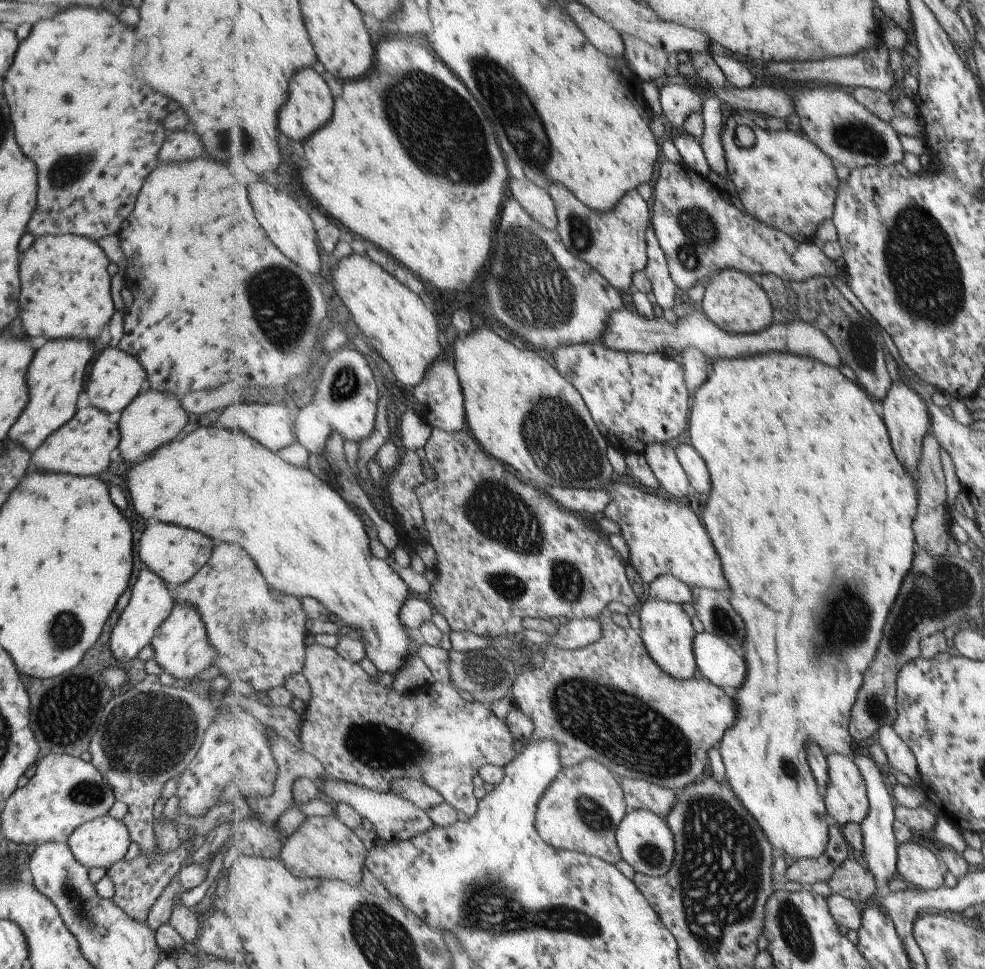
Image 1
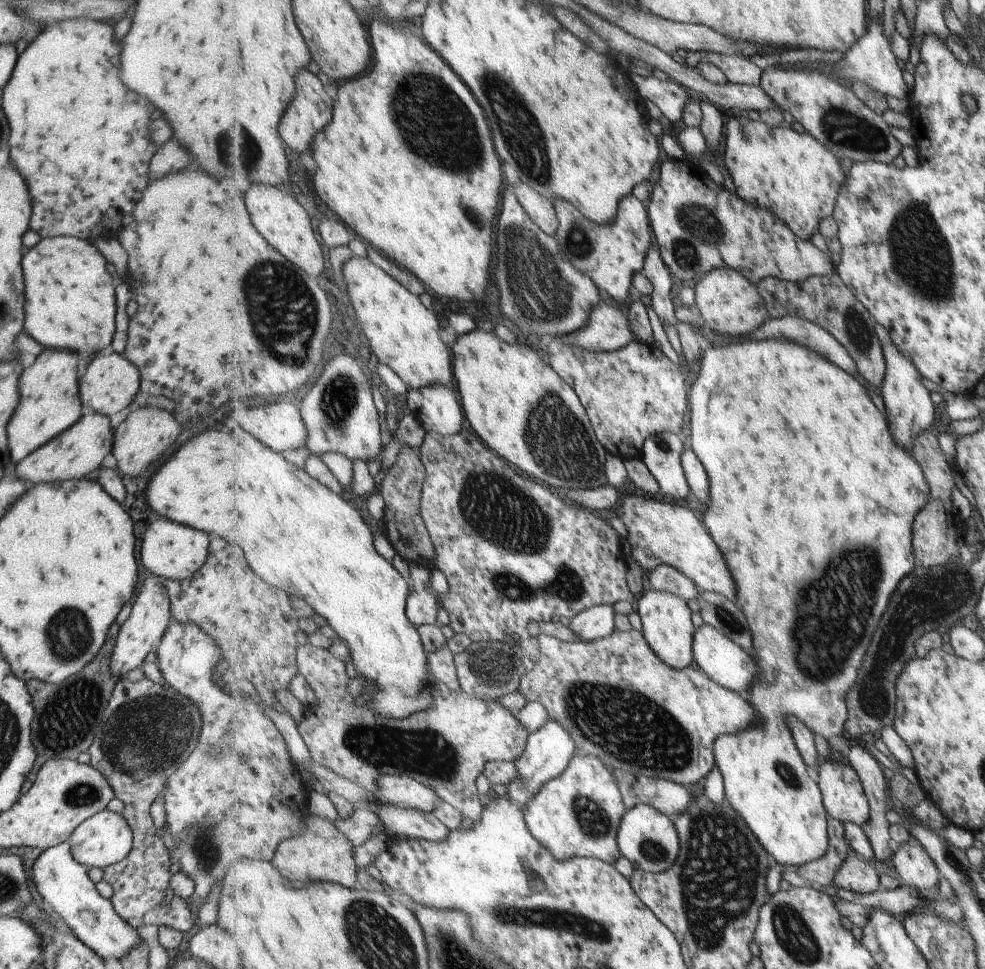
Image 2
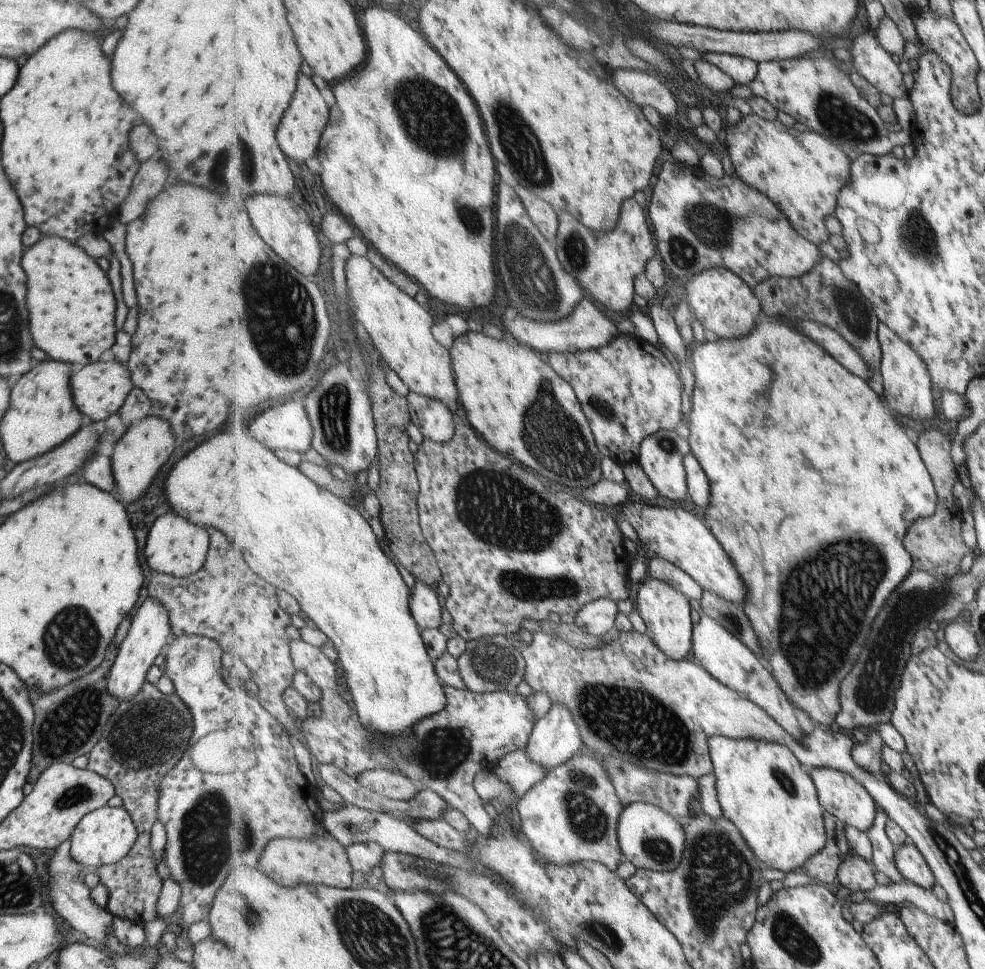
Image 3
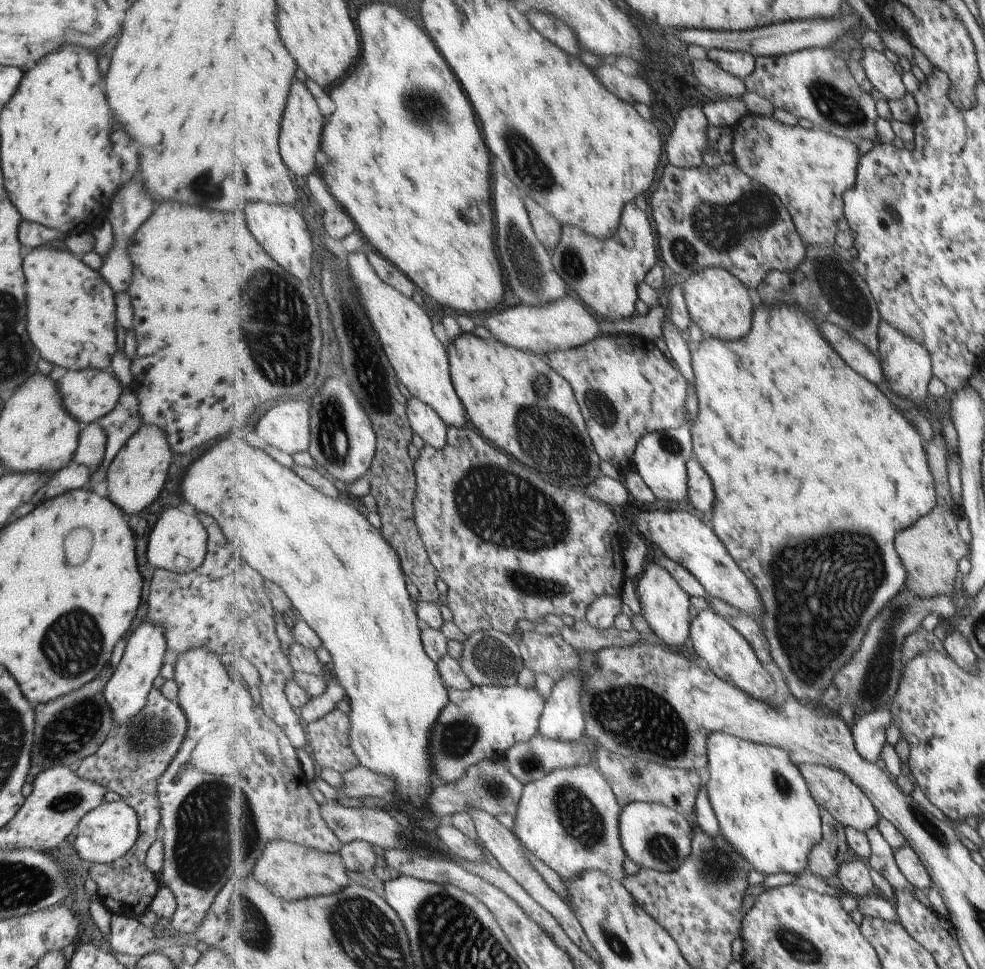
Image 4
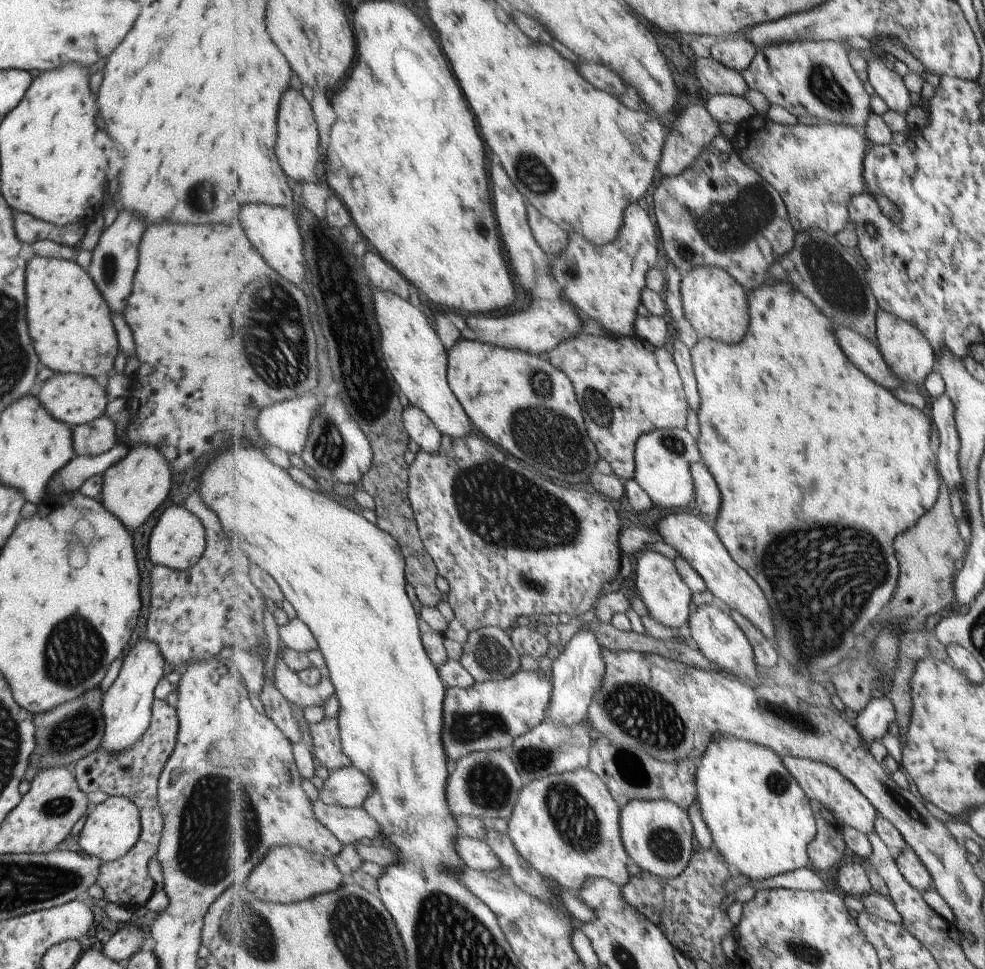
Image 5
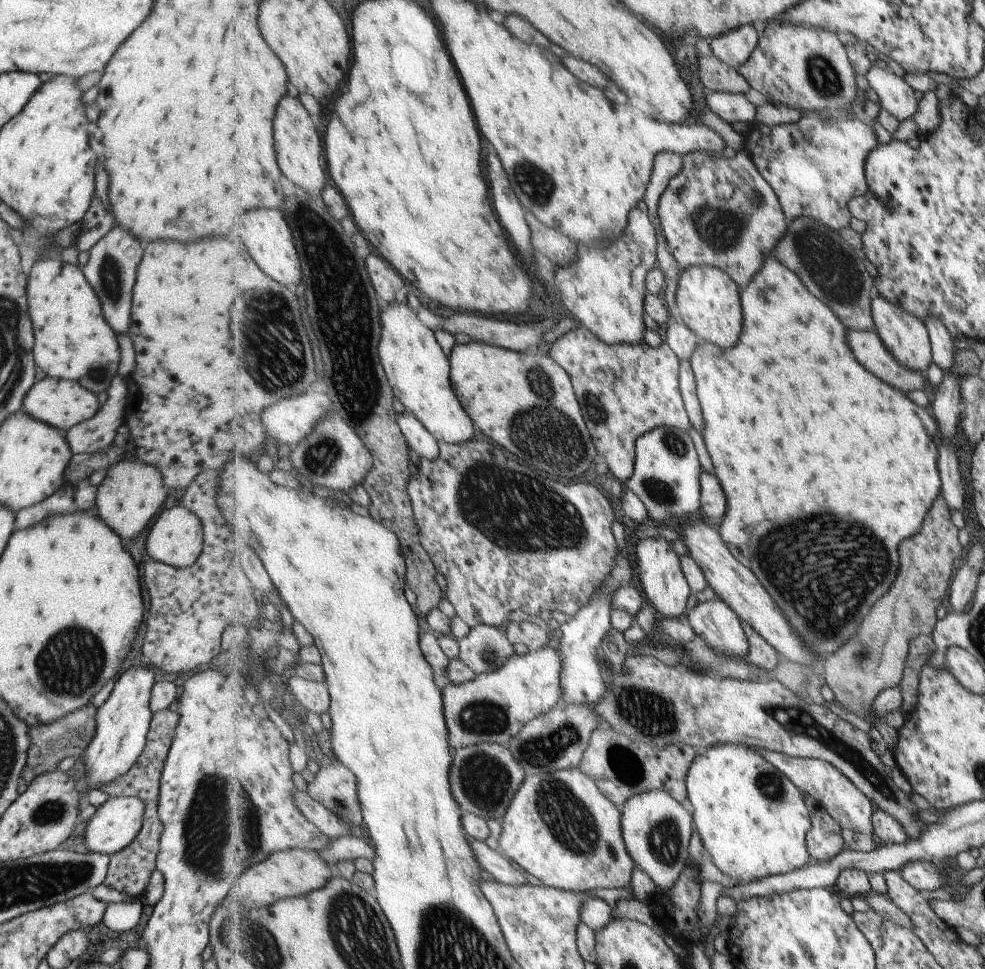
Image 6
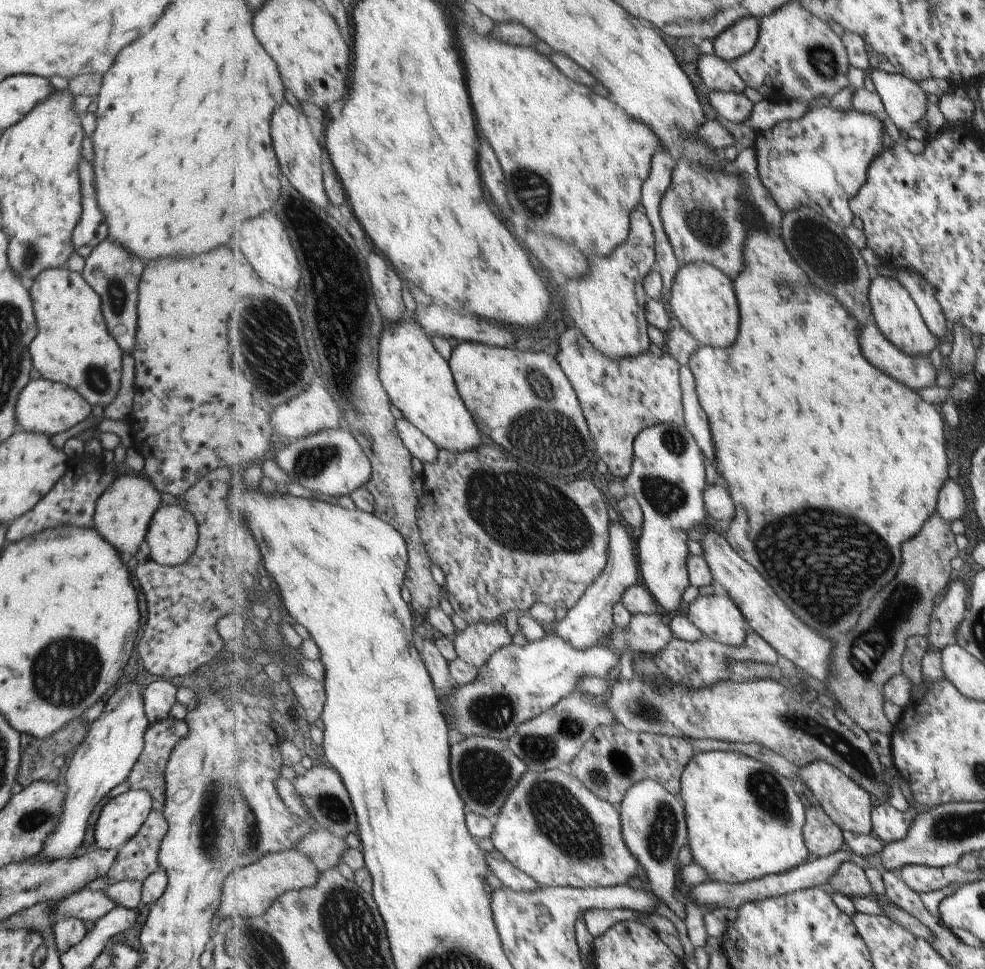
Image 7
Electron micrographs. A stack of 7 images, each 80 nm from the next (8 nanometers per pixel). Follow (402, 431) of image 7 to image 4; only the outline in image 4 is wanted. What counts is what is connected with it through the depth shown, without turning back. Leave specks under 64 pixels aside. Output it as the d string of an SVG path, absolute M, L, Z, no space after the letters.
M416 396L408 399L408 417L411 426L427 445L441 450L448 443L450 424L429 403Z

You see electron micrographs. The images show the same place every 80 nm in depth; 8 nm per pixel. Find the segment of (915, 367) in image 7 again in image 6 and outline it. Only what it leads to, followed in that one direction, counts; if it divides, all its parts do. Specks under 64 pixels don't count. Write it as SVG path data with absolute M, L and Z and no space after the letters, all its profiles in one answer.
M851 329L851 334L847 334L847 342L855 358L859 358L859 362L863 362L867 370L883 378L887 384L903 392L921 390L926 379L923 373L903 368L895 360L894 355L890 354L890 350L884 345L877 332Z

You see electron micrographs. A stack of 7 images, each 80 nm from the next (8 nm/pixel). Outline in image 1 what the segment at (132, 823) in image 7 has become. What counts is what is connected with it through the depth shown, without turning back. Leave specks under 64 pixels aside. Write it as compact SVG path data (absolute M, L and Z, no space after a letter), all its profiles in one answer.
M108 815L91 819L84 822L71 832L65 841L73 858L85 868L108 869L114 862L121 861L127 852L130 838L126 826L122 821L115 820Z

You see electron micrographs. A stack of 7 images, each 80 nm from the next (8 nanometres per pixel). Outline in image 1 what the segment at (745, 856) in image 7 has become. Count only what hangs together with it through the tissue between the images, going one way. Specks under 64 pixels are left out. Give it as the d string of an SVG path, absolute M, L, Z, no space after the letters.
M767 354L761 358L745 360L719 359L713 362L712 367L711 378L699 387L693 400L688 431L692 445L703 456L711 470L713 490L709 494L709 502L705 505L702 517L707 522L707 528L711 530L711 538L715 538L715 546L719 546L723 570L727 574L727 582L731 582L731 604L741 614L747 626L745 654L747 666L751 666L751 674L747 674L747 682L738 688L735 698L738 704L738 720L726 730L719 748L726 764L727 780L739 794L741 802L745 802L751 814L759 820L775 851L787 853L797 861L819 858L830 844L830 826L827 822L825 798L817 788L818 782L809 765L808 745L815 743L830 752L843 753L853 758L857 754L853 744L855 740L850 733L850 718L858 701L859 691L864 685L866 672L875 662L879 647L882 645L885 624L890 620L895 597L903 577L909 572L916 551L912 531L917 506L915 478L907 472L907 468L895 460L890 431L886 427L885 419L881 420L877 416L880 409L875 400L869 398L861 390L863 387L849 380L839 368L791 354Z

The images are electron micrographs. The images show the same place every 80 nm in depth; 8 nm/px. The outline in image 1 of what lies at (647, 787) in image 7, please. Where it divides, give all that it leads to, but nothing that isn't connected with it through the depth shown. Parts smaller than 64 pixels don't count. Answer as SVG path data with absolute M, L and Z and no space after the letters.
M652 810L629 811L618 826L617 837L622 858L632 866L636 873L660 877L667 874L674 865L677 846L673 831L666 819Z

